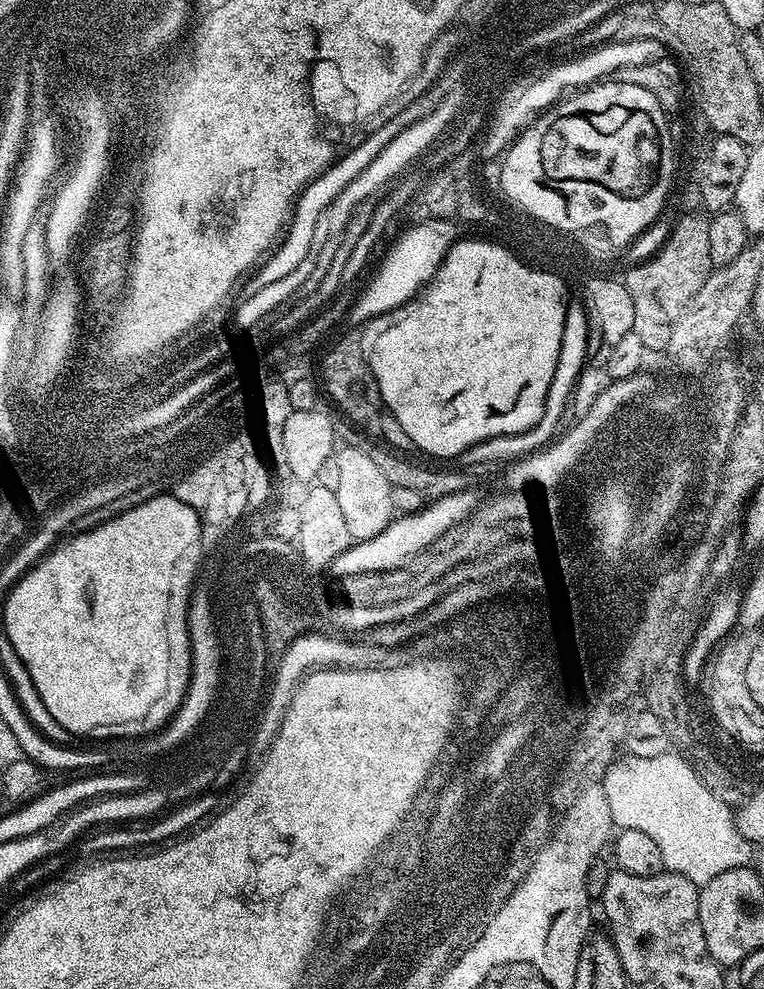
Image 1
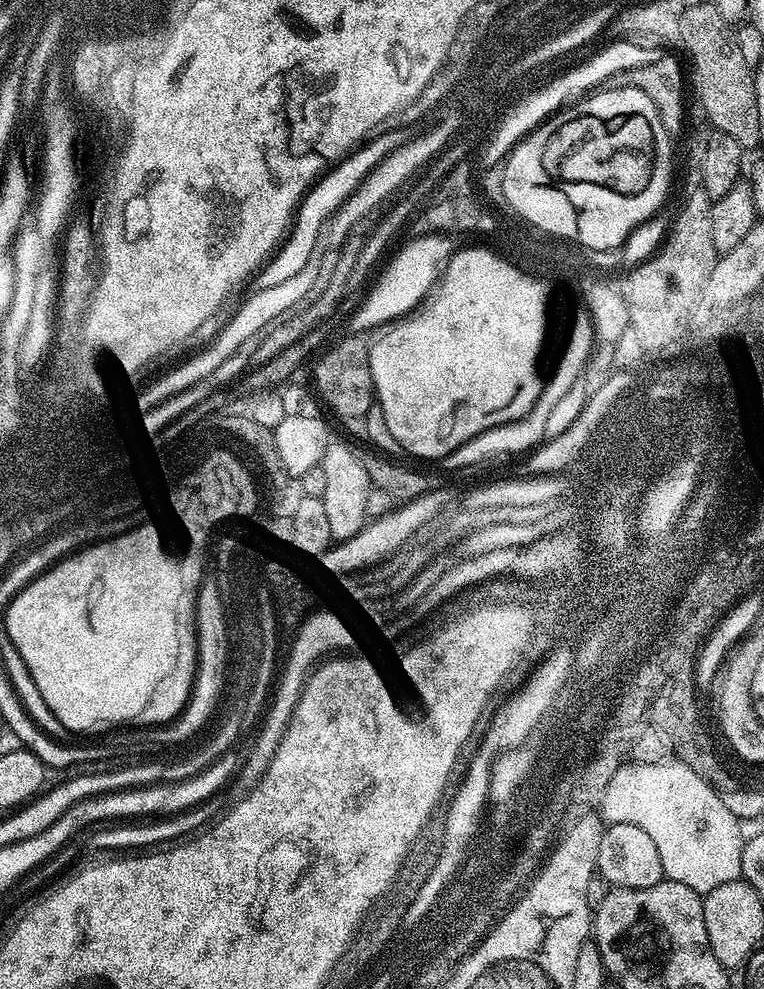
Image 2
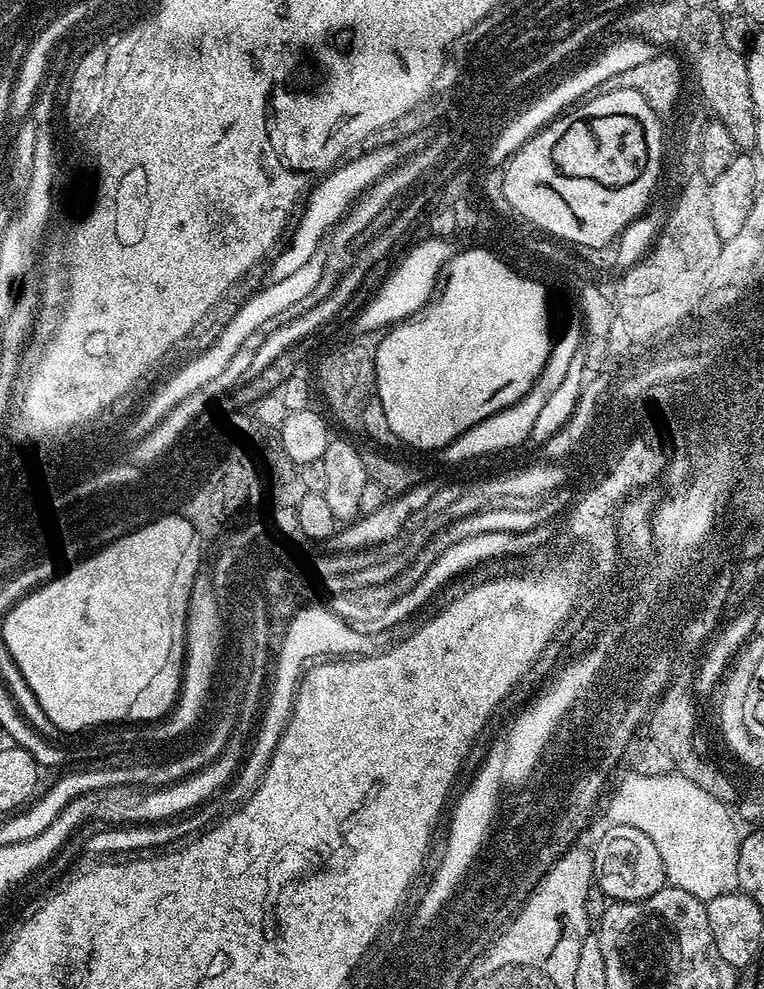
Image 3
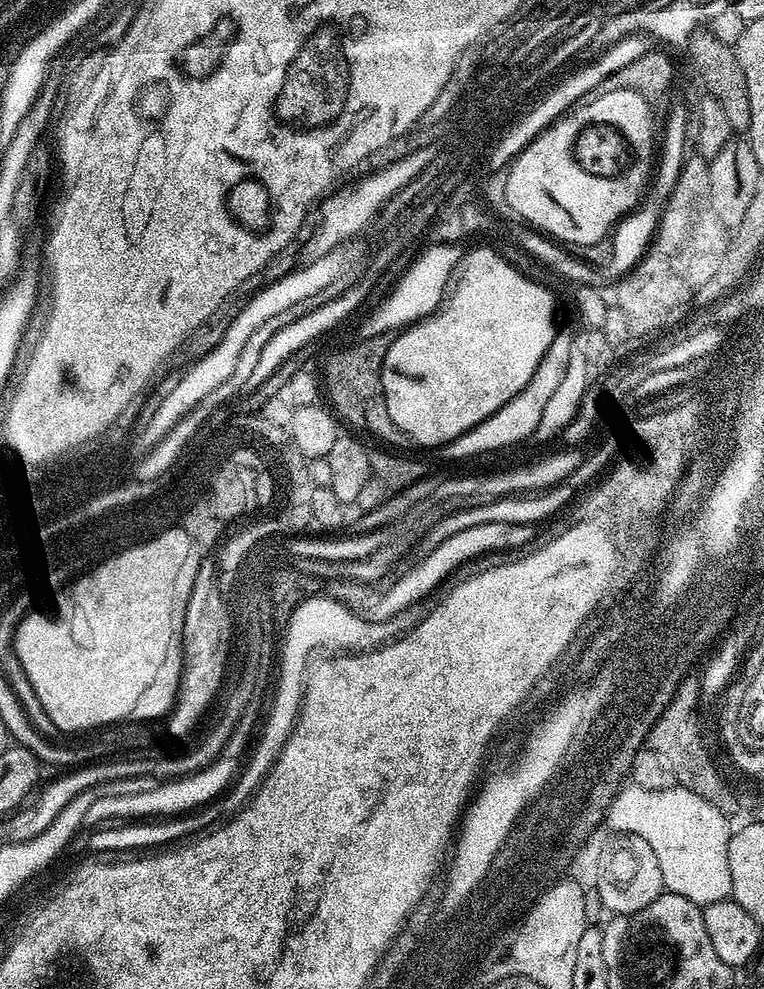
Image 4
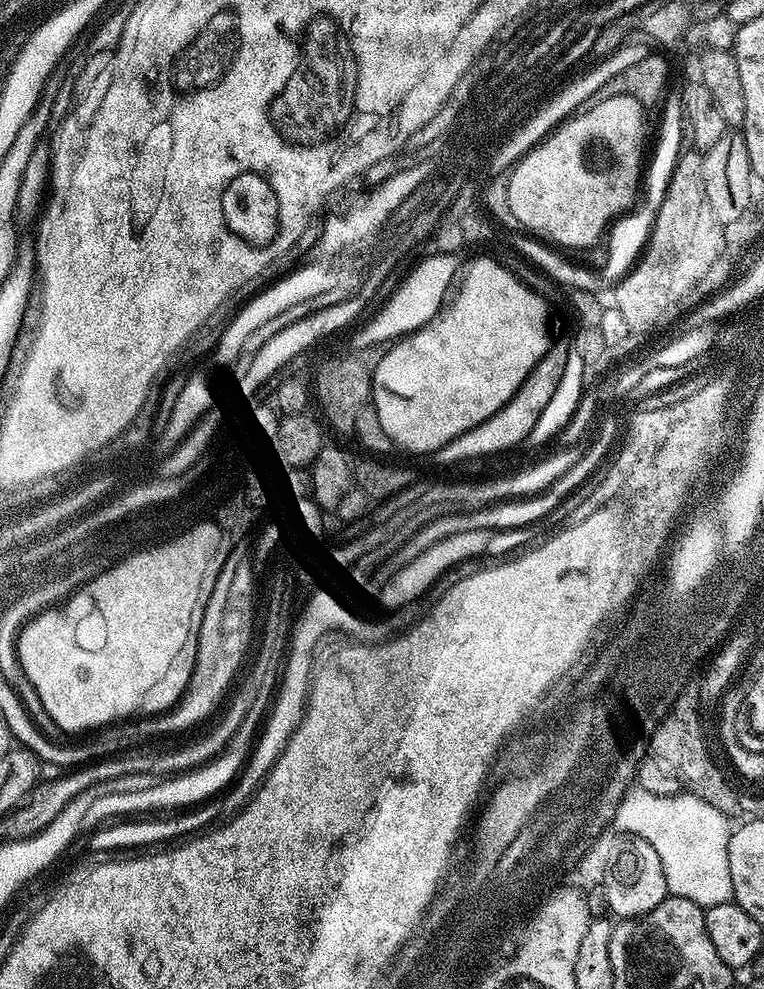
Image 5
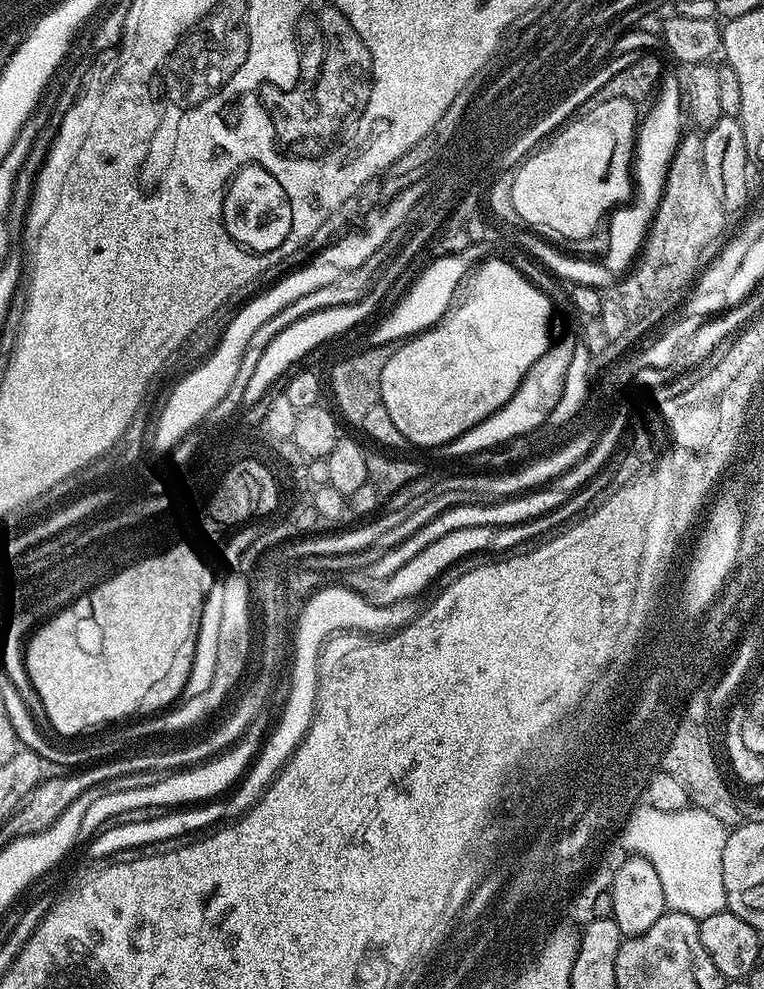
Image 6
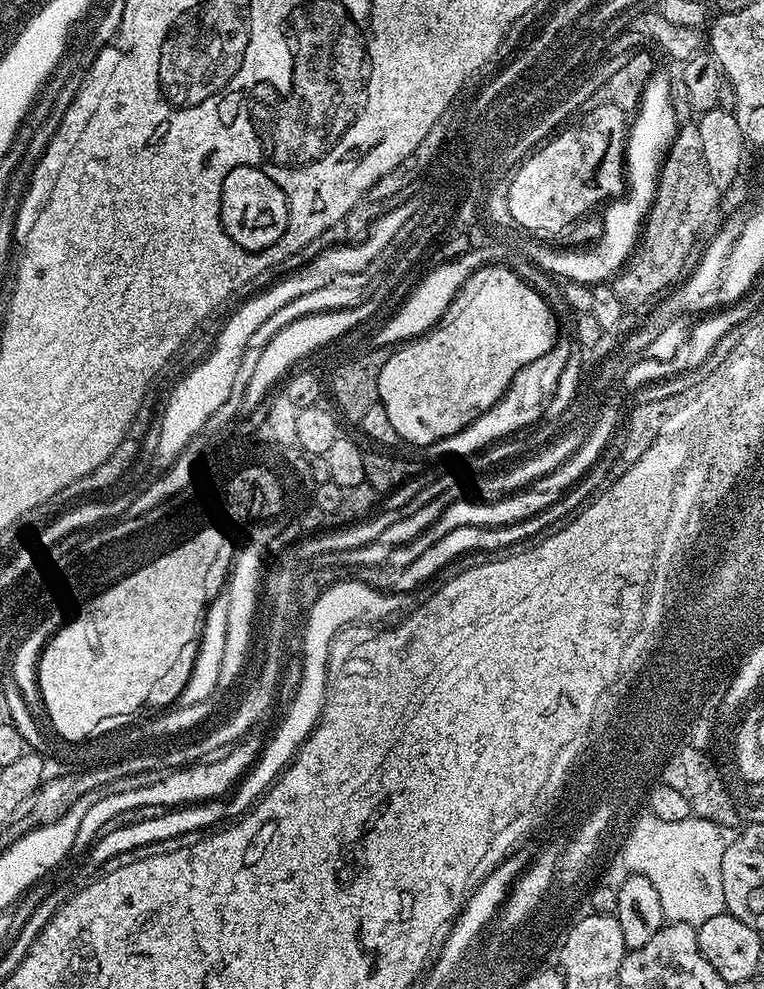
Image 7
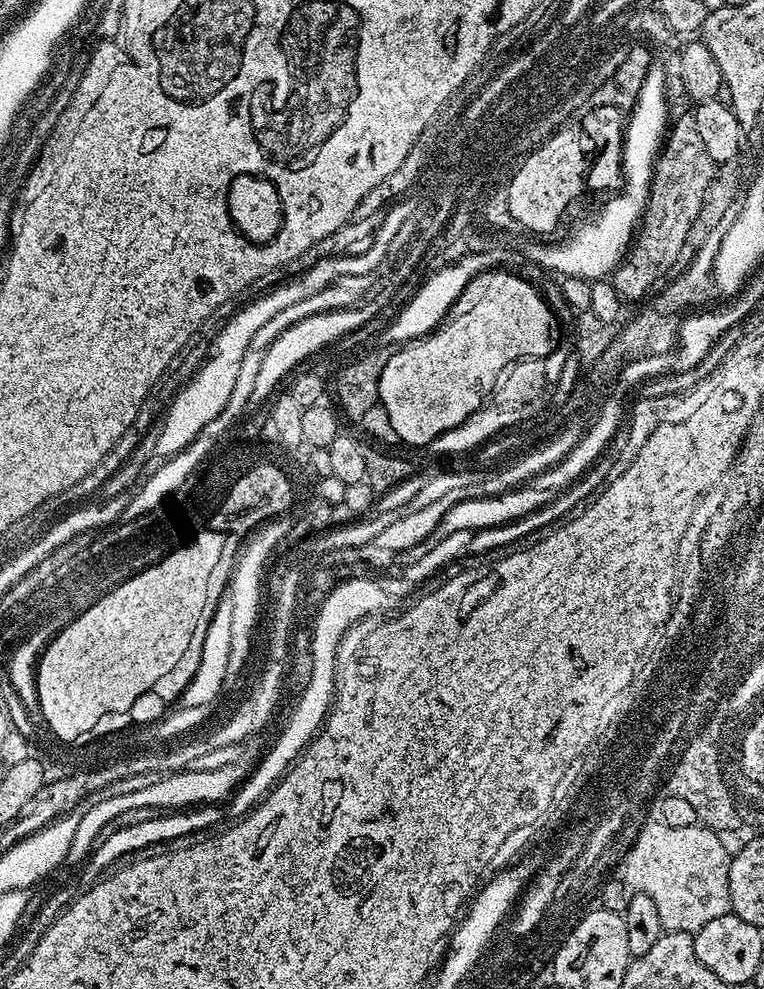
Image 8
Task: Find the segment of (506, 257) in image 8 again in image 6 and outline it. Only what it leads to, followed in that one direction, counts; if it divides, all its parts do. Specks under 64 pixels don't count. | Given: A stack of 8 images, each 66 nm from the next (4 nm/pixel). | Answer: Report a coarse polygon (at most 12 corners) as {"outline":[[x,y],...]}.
{"outline":[[472,243],[437,255],[371,329],[400,342],[437,324],[481,263]]}

